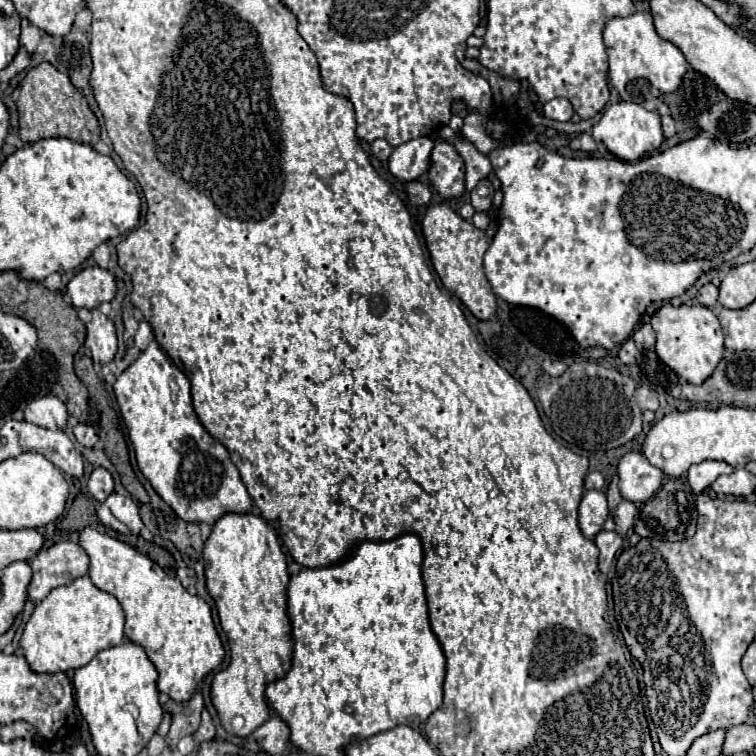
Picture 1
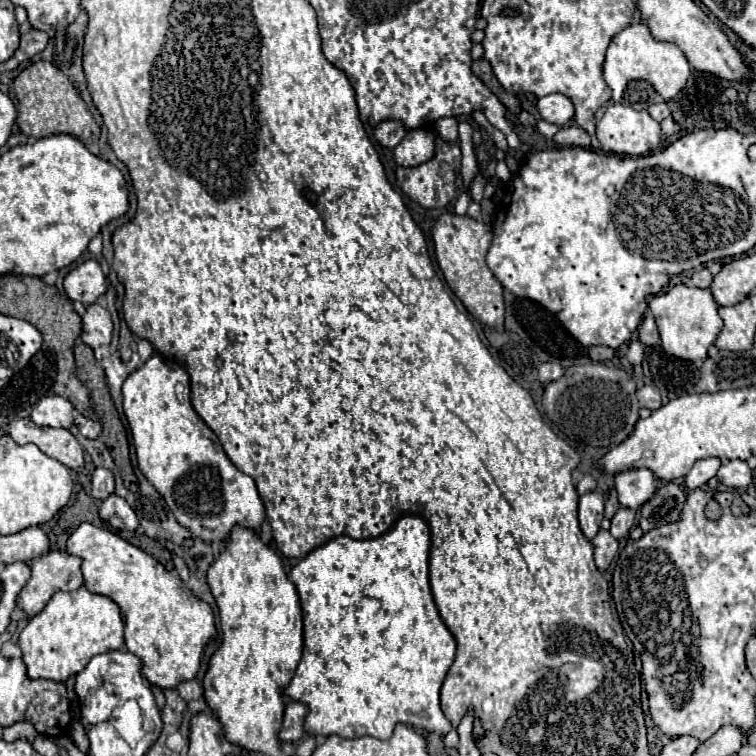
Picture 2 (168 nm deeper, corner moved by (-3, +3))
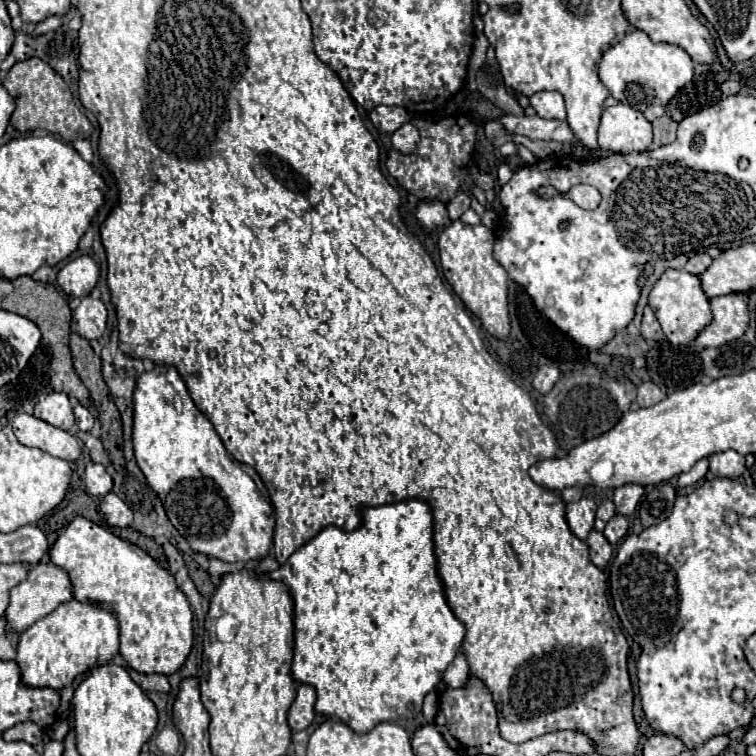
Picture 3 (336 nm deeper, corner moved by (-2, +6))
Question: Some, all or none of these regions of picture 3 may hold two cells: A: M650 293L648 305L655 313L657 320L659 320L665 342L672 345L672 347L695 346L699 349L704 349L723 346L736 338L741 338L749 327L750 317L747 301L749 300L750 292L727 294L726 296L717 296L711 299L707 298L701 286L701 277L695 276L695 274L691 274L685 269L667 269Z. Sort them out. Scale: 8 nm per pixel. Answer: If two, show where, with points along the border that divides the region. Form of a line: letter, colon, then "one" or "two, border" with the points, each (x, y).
A: two, border (710, 299), (711, 321), (696, 336), (692, 343), (693, 345)

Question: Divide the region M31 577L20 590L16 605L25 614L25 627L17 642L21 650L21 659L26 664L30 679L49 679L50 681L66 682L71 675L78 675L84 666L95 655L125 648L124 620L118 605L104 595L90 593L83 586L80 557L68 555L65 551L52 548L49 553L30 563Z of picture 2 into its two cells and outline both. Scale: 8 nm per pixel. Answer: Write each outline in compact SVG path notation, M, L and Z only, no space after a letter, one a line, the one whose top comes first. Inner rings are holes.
M52 548L46 555L33 560L30 566L30 580L24 585L23 589L20 590L16 598L16 605L24 612L26 620L33 619L35 615L41 613L42 609L48 604L48 601L50 601L52 596L58 593L58 591L73 591L79 589L79 587L82 587L84 584L80 557L68 555L65 551Z
M84 586L73 591L58 591L48 601L41 613L35 615L33 619L26 620L24 625L17 645L21 650L21 659L26 664L28 677L34 680L49 679L50 681L66 682L71 675L81 673L84 666L95 655L125 648L124 620L120 608L109 597L90 593Z

